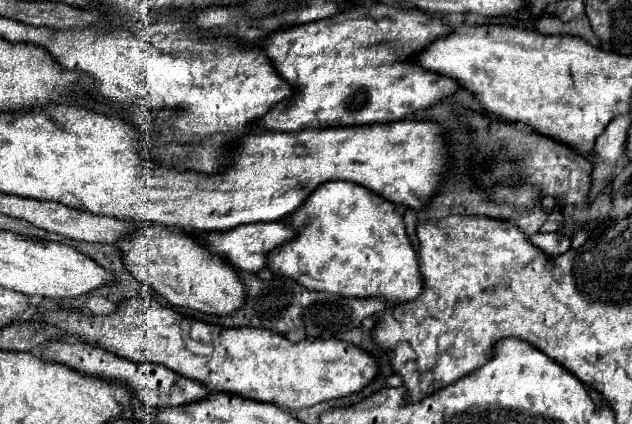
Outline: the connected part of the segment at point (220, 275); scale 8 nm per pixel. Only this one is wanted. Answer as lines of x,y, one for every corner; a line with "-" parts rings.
150,225
144,229
144,235
136,235
136,239
120,243
120,249
124,251
126,269
142,283
154,287
156,293
172,305
202,313
228,315
244,303
244,287
236,277
236,271
218,255
208,255
204,247
196,247
188,235
180,235
180,229

